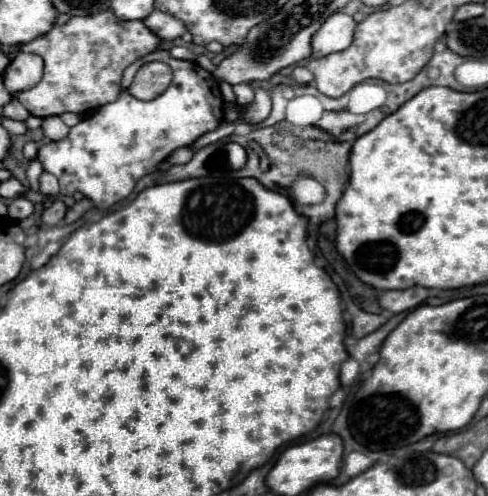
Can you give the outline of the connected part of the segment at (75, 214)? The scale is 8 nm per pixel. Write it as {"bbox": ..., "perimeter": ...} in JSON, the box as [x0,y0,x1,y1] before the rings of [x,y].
{"bbox":[65,198,93,224],"perimeter":[[[83,198],[83,200],[79,200],[79,202],[75,202],[69,210],[67,210],[67,214],[65,214],[65,222],[67,224],[73,224],[75,220],[79,220],[87,210],[91,210],[93,206],[91,206],[91,202],[87,200],[87,198]]]}

